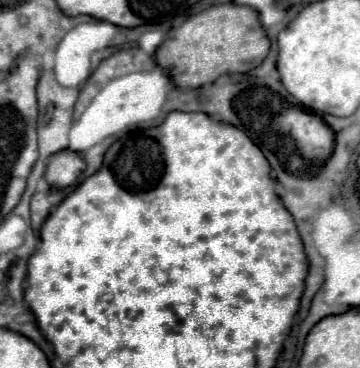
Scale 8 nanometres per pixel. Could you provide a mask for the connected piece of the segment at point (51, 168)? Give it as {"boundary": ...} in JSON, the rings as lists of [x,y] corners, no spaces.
{"boundary":[[[60,151],[52,155],[44,179],[52,189],[64,189],[78,181],[78,175],[86,169],[84,159],[74,151]]]}

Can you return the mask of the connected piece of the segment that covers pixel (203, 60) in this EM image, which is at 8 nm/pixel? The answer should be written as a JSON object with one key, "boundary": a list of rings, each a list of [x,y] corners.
{"boundary":[[[224,3],[188,17],[178,29],[172,29],[156,49],[156,63],[168,69],[170,79],[180,89],[196,89],[216,81],[224,73],[246,73],[260,65],[268,55],[270,41],[250,7]]]}

